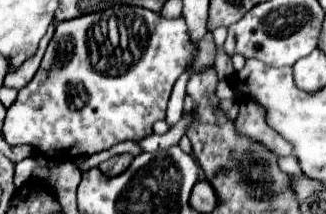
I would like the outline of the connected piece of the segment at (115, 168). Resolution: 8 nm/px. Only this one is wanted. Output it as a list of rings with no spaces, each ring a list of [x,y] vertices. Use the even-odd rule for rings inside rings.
[[[118,154],[118,156],[102,162],[98,168],[100,168],[106,176],[118,176],[118,174],[122,174],[122,172],[130,166],[130,162],[132,162],[130,154]]]

